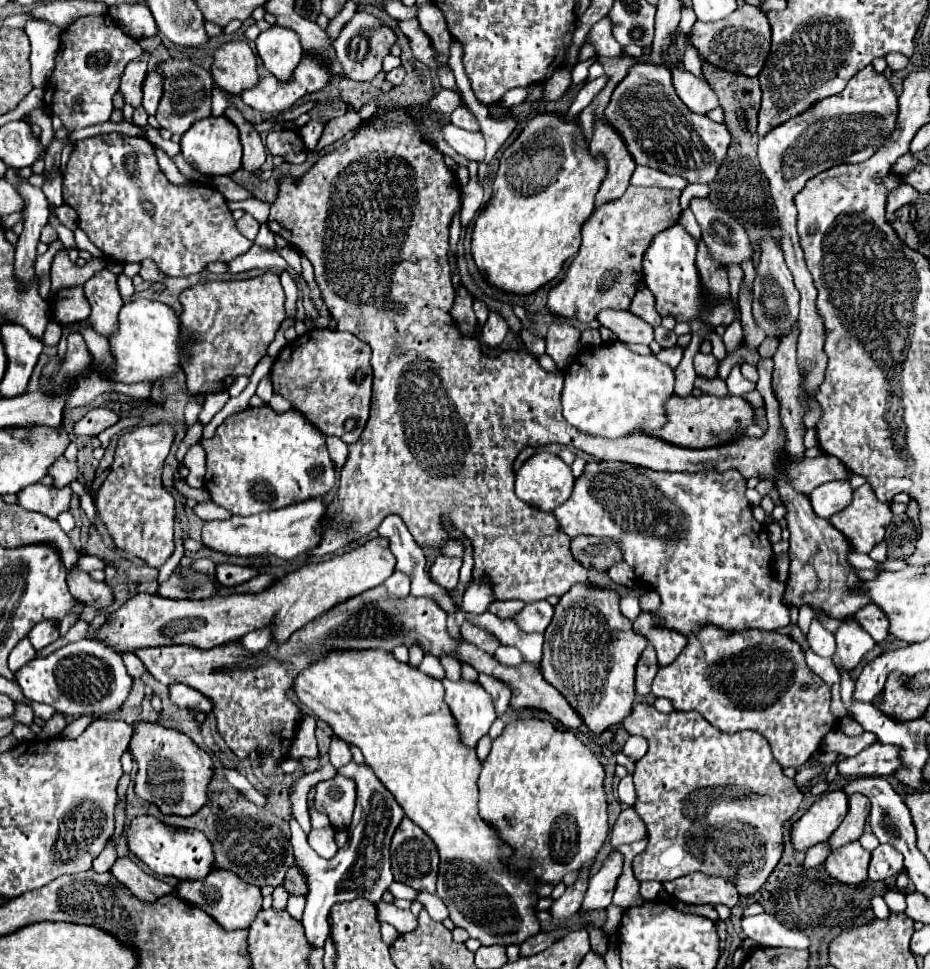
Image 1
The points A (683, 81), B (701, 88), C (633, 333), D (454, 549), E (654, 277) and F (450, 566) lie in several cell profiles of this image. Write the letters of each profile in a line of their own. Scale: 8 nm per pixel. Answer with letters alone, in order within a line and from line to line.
A B
C
D
E
F

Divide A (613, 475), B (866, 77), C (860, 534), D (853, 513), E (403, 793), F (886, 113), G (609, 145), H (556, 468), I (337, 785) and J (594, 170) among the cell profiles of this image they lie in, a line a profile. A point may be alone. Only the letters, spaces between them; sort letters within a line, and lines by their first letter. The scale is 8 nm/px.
A
B F
C D
E
G
H
I
J

